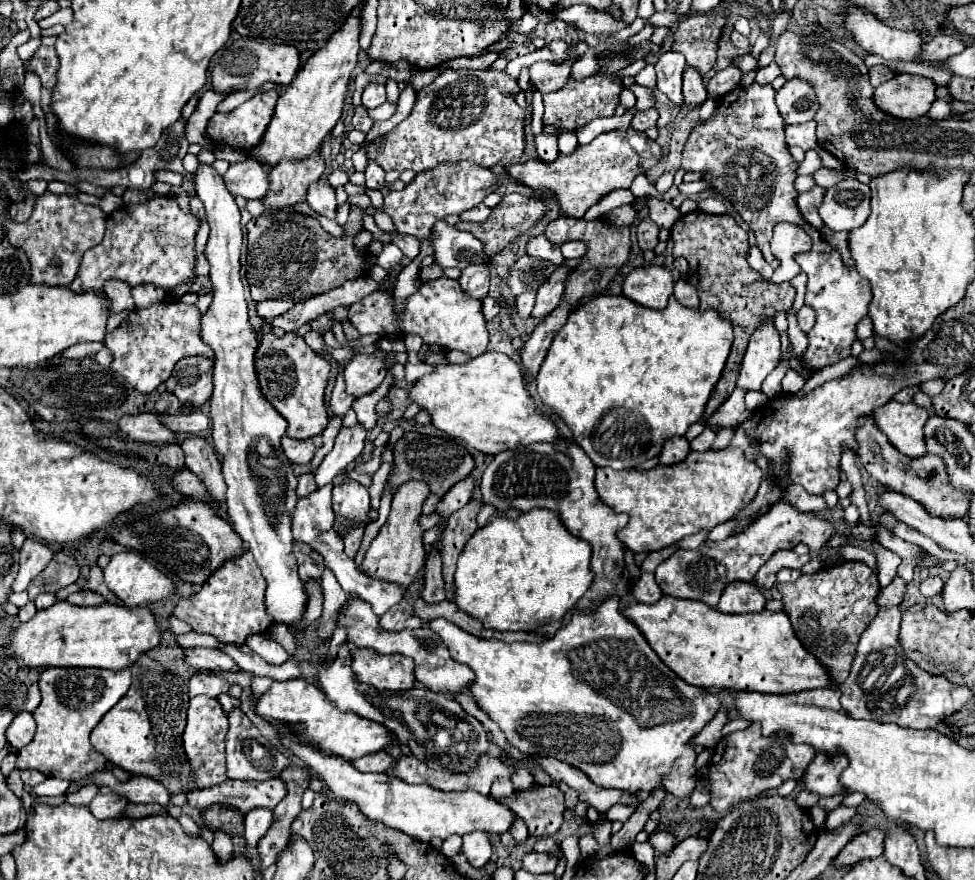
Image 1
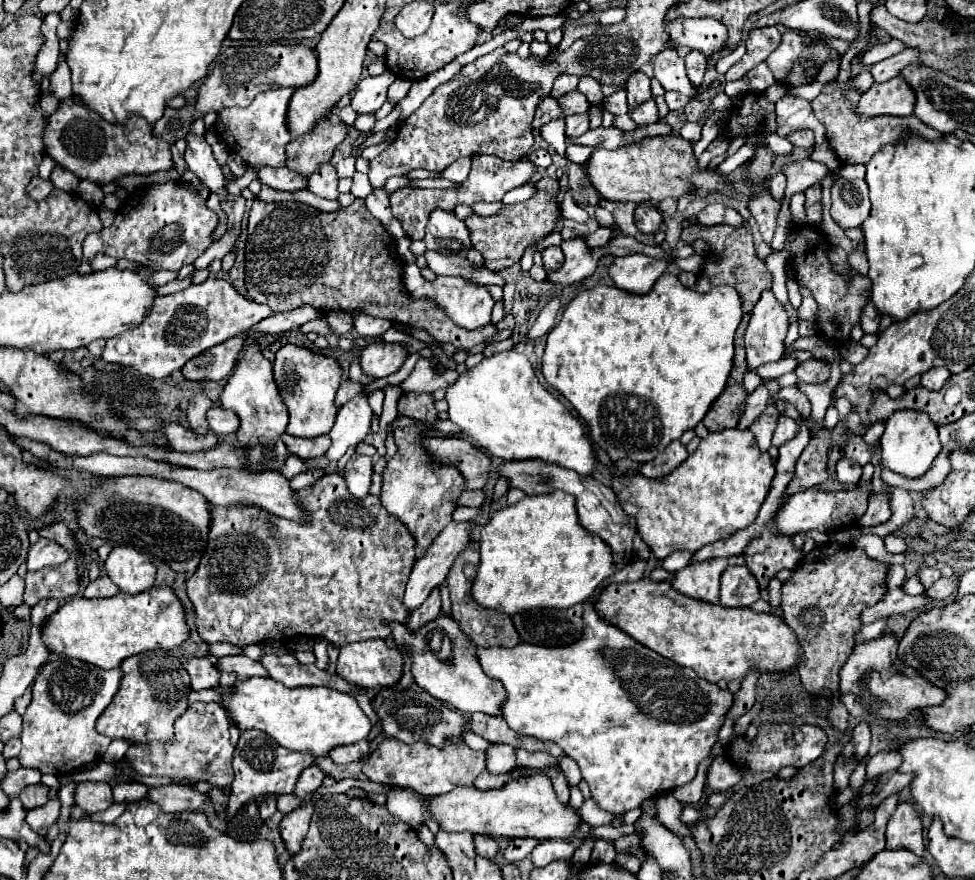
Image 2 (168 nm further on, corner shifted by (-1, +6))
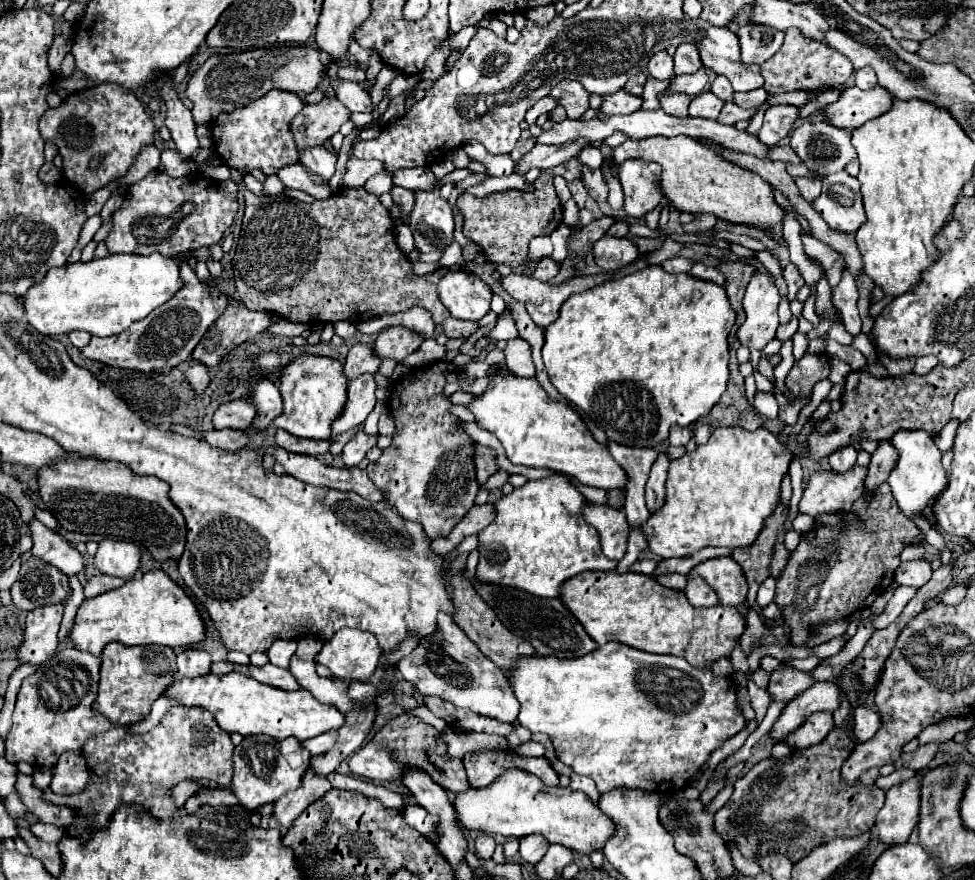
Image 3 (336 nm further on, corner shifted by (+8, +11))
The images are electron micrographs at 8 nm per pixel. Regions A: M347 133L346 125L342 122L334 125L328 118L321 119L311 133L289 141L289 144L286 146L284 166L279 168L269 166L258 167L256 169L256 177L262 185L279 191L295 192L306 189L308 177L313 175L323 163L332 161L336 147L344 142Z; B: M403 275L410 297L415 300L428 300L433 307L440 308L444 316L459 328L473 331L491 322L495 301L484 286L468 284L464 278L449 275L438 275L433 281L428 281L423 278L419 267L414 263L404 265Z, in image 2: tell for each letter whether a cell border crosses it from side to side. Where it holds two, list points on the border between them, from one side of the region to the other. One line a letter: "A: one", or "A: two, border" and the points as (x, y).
A: two, border (283, 166), (295, 171), (307, 178)
B: one

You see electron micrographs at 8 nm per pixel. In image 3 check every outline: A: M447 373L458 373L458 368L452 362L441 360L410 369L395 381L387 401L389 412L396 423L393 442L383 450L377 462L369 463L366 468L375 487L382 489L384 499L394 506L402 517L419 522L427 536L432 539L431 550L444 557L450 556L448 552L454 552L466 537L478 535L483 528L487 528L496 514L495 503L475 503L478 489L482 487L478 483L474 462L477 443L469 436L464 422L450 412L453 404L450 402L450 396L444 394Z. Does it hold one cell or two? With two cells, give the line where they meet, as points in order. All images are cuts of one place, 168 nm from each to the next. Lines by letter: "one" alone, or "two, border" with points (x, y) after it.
A: two, border (475, 503), (447, 534), (432, 539)

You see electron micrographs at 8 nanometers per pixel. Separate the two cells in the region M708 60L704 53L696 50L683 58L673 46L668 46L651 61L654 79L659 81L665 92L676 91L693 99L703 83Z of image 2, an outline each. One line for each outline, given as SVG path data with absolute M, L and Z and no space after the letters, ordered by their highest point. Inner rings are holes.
M668 46L666 50L660 51L651 62L654 79L659 81L665 92L676 91L690 99L697 95L697 90L689 82L684 58L678 55L673 46Z
M692 50L684 61L686 63L686 73L689 78L689 82L693 84L695 90L699 92L700 87L704 80L705 70L708 68L708 58L701 51Z

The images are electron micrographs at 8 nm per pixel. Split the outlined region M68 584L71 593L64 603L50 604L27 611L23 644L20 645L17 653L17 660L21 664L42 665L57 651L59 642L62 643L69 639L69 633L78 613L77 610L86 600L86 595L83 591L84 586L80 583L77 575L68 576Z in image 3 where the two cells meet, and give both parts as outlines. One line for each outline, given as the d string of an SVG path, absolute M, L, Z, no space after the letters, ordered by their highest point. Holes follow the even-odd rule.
M68 576L68 584L71 589L69 598L63 603L64 612L62 615L62 622L60 622L60 630L58 631L59 642L64 642L69 639L69 633L74 625L77 610L86 600L86 595L83 591L83 585L80 583L79 578L76 576Z
M63 603L27 611L23 644L17 653L21 664L42 665L57 651Z

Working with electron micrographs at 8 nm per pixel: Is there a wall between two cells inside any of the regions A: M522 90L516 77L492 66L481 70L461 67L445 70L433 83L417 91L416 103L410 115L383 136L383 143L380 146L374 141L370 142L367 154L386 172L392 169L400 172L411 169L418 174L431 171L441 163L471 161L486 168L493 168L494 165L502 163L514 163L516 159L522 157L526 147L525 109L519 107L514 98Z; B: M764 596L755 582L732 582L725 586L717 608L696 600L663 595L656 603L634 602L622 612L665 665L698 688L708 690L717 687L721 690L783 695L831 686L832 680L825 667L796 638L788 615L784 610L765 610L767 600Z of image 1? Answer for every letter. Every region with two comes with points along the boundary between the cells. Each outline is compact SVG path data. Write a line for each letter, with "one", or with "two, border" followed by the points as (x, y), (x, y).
A: one
B: two, border (716, 608), (726, 613), (764, 610)

